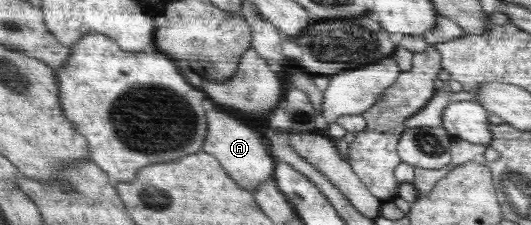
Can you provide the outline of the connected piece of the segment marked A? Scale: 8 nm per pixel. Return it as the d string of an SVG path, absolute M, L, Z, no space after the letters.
M212 106L207 111L207 136L200 150L214 155L223 171L240 187L250 192L265 184L265 180L273 174L273 168L276 168L273 158L267 152L267 144L263 144L263 138L255 130L241 124L235 117L227 116L227 113L215 112Z

